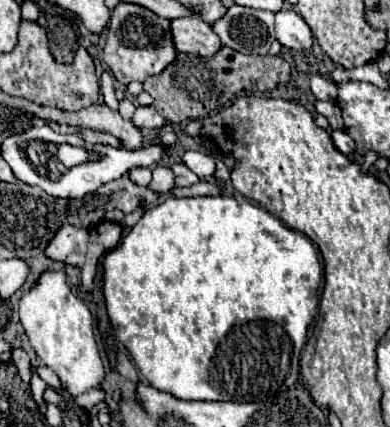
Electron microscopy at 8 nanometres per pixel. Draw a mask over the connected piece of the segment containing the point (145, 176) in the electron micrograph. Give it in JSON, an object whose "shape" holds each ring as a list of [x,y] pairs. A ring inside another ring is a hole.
{"shape":[[[138,167],[130,171],[130,179],[141,186],[148,186],[152,180],[152,171],[148,167]]]}

